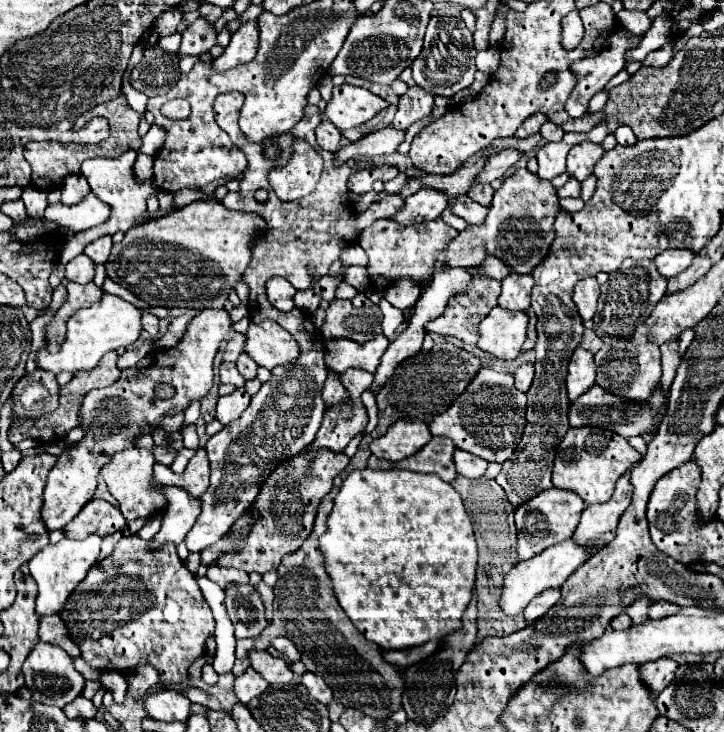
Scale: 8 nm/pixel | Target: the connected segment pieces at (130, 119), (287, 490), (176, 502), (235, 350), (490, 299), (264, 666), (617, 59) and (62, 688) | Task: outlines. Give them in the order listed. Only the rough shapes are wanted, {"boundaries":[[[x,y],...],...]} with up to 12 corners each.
{"boundaries":[[[120,93],[110,103],[84,113],[73,129],[106,117],[114,147],[138,137],[140,113]],[[328,449],[278,465],[244,551],[218,565],[266,573],[310,535],[348,465]],[[165,486],[162,529],[148,543],[180,545],[200,515],[200,501],[185,489]],[[236,333],[228,341],[222,359],[236,361],[246,335]],[[474,277],[468,299],[424,329],[464,343],[478,341],[478,323],[494,309],[500,281]],[[250,649],[248,661],[270,685],[296,681],[288,663]],[[612,33],[598,55],[572,63],[576,89],[566,111],[586,115],[590,99],[626,65],[640,37]],[[42,641],[22,671],[34,701],[60,709],[86,679],[64,649]]]}

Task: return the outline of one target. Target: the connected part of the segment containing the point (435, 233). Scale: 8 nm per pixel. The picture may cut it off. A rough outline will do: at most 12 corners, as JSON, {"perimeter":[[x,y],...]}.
{"perimeter":[[378,219],[358,241],[376,289],[432,273],[458,231]]}

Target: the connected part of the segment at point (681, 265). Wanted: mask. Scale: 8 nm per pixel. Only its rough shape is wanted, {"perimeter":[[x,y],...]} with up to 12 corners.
{"perimeter":[[668,249],[654,257],[656,269],[670,279],[688,269],[694,253]]}

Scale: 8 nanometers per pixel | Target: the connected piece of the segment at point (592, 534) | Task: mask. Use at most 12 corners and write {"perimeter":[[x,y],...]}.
{"perimeter":[[626,471],[614,495],[588,505],[572,535],[590,555],[616,537],[616,525],[630,505]]}

